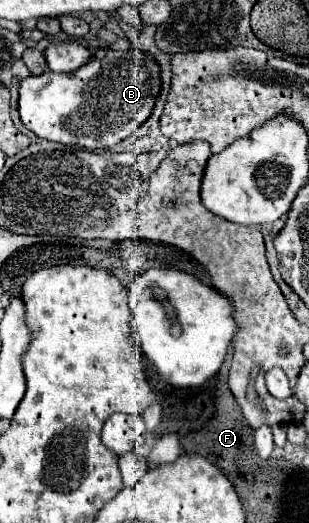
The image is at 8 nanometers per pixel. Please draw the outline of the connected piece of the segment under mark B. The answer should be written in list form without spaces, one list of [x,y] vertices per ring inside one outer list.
[[[105,49],[105,57],[91,57],[83,67],[73,73],[45,71],[43,75],[29,75],[19,87],[19,115],[27,129],[37,137],[57,141],[63,145],[77,145],[87,151],[109,149],[121,139],[135,133],[135,129],[145,123],[155,107],[161,93],[161,69],[159,63],[139,49]]]

